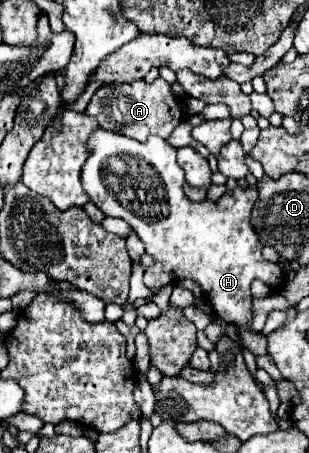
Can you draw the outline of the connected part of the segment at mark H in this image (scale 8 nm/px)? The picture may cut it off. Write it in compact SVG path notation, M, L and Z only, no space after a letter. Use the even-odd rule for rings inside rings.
M97 129L89 137L91 155L83 165L81 181L83 189L89 193L91 201L105 213L113 217L121 217L127 221L145 243L145 253L155 259L155 265L145 269L145 285L151 293L171 283L171 273L177 279L193 279L199 283L205 301L211 305L213 313L225 323L233 323L239 329L242 346L255 356L258 355L258 345L267 345L264 335L251 331L251 293L249 283L253 279L281 279L283 269L277 263L265 261L261 255L261 241L251 225L251 209L257 201L257 189L237 187L235 191L227 191L217 203L191 203L183 193L183 169L177 165L177 149L171 147L163 137L151 135L147 143L139 143L129 137L121 137L117 133Z

